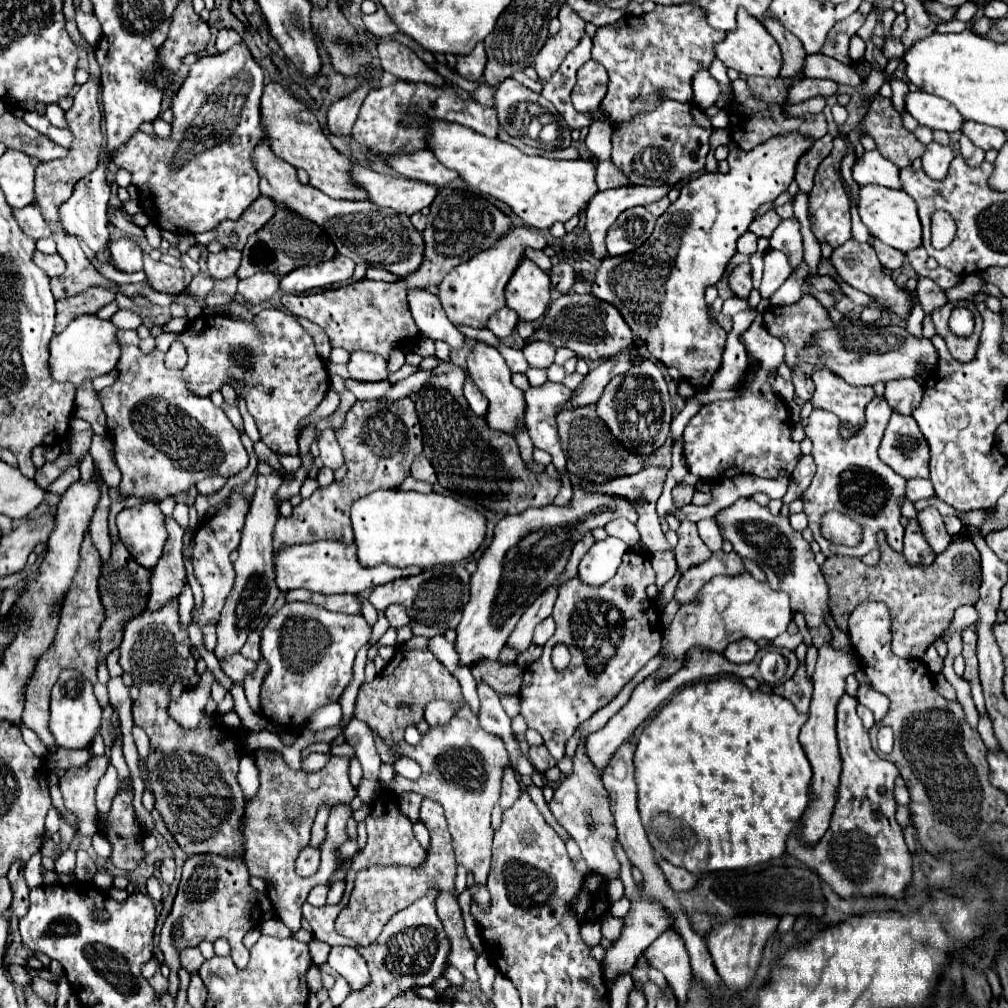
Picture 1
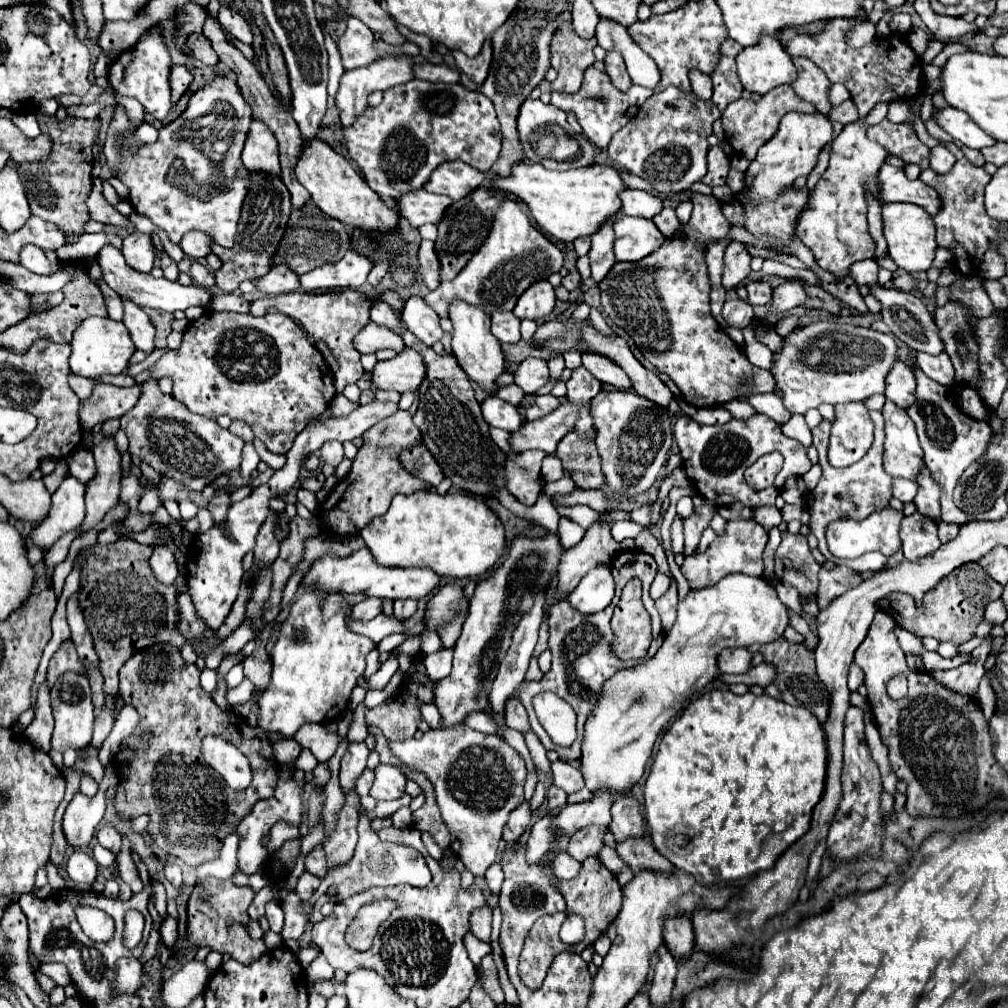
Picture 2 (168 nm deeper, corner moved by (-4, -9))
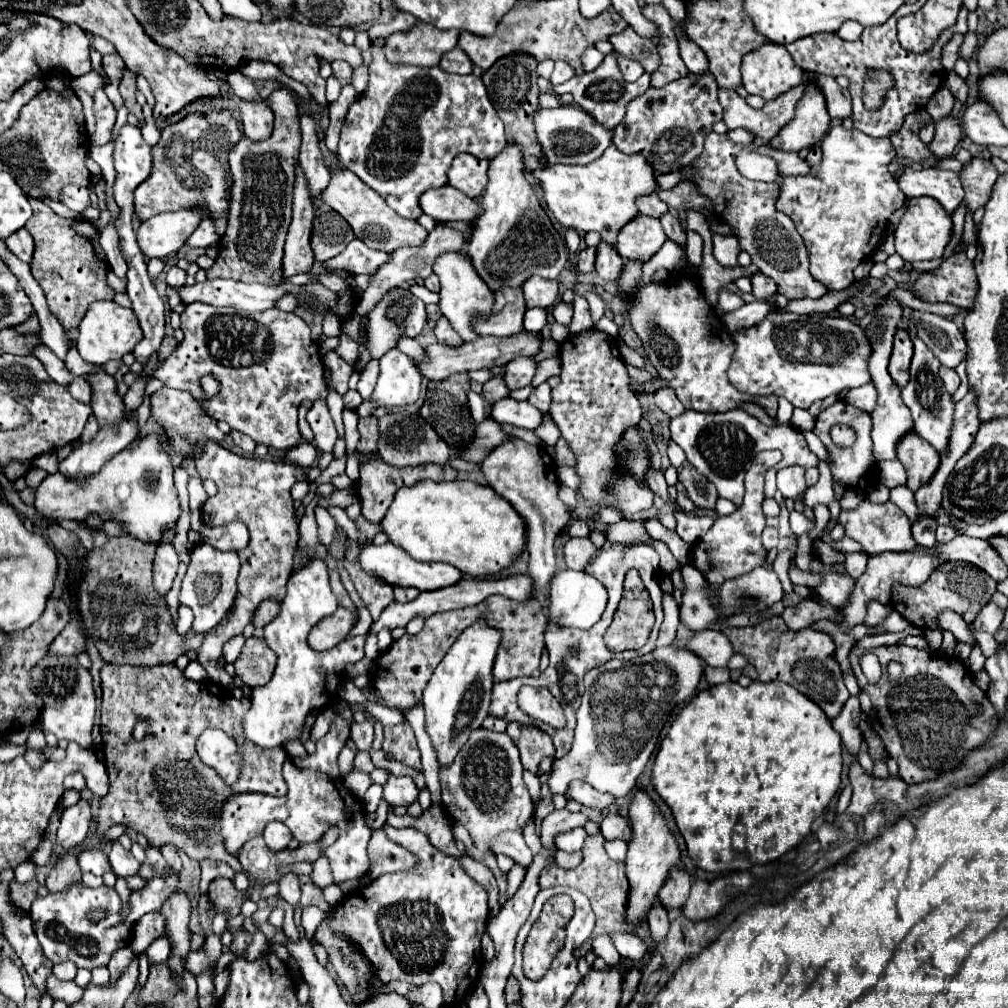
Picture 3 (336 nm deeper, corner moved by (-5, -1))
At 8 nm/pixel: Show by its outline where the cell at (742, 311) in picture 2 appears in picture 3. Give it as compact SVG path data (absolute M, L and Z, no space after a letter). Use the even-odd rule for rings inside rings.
M721 291L719 293L719 307L723 307L725 311L733 311L733 309L739 309L745 301L737 295L737 293L731 293L731 291Z

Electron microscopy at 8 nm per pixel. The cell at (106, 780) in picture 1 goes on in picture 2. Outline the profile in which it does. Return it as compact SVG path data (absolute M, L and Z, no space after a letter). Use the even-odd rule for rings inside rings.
M104 825L104 829L100 829L98 843L102 847L106 847L108 851L112 851L114 855L118 855L120 849L122 849L122 837L120 837L120 833L114 827L110 827L110 825Z

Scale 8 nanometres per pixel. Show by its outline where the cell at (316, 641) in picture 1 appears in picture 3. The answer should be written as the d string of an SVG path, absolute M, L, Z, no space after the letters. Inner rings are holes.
M313 559L307 567L293 571L289 581L287 581L287 595L283 599L281 605L281 613L269 623L265 625L265 641L267 645L277 653L277 667L275 673L271 677L271 681L263 687L255 687L251 691L251 709L245 715L245 735L247 739L251 739L253 743L261 745L261 747L277 747L283 745L285 741L295 741L301 739L303 731L305 731L305 719L311 711L321 711L325 707L329 707L331 703L339 701L339 691L343 685L343 671L349 663L361 661L365 657L365 639L367 635L361 635L361 641L341 641L335 647L327 649L327 651L315 651L309 647L307 643L307 635L313 629L313 625L317 625L319 621L323 621L325 617L333 615L337 611L339 603L337 597L329 585L329 573L327 567L321 559Z

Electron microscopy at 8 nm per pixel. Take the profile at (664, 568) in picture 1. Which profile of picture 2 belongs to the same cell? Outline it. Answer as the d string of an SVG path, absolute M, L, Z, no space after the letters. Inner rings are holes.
M676 583L670 585L670 589L656 599L656 609L660 613L660 619L662 619L662 629L664 633L668 633L674 625L674 619L676 619L676 603L678 603L678 589L676 589Z

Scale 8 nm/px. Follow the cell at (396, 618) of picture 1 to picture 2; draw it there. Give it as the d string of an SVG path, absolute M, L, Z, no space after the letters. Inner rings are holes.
M396 599L394 601L394 615L402 621L410 619L416 613L416 601L414 599Z

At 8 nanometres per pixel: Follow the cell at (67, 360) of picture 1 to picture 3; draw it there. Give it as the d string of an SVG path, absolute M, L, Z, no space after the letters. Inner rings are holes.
M97 301L89 307L87 315L83 317L79 325L79 339L77 339L77 351L79 355L93 365L103 365L111 359L123 359L125 353L131 353L135 345L141 341L143 331L139 327L139 321L133 313L133 309L125 309L113 301Z

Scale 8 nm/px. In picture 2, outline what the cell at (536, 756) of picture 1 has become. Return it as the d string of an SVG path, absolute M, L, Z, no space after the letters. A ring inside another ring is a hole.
M562 761L552 763L552 773L554 773L554 785L562 789L566 795L572 795L584 787L584 779L580 777L580 771L568 763Z

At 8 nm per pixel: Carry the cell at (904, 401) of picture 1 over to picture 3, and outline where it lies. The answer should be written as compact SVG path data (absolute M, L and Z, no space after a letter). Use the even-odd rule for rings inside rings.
M899 329L893 339L893 353L889 359L889 375L899 385L905 387L909 383L909 363L913 357L913 343L909 339L907 329Z

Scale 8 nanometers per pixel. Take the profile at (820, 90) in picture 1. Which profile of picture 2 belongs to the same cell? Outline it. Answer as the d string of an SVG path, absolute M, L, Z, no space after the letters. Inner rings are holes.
M840 83L832 85L832 89L830 89L830 101L832 101L832 105L836 107L836 105L844 103L846 99L850 99L848 97L848 89L844 89L844 85L840 85Z

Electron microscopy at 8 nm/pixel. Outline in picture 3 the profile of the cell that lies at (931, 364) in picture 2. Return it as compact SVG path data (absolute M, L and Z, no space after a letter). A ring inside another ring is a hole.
M939 367L939 377L943 379L945 389L947 389L949 393L955 393L955 391L957 391L957 387L959 387L959 377L957 377L955 369L949 369L949 367Z

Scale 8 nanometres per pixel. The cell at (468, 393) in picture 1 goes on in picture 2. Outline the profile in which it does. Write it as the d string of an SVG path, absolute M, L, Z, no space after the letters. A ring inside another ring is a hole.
M488 397L482 403L482 415L488 425L500 427L504 431L518 431L522 427L522 415L518 413L518 407L508 405L498 397Z

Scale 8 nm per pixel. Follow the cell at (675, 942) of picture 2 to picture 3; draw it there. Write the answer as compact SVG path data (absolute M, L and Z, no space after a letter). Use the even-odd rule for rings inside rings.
M681 869L671 873L671 877L665 881L663 889L659 891L659 901L665 909L681 909L689 897L691 879Z

